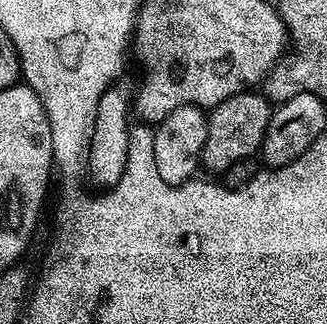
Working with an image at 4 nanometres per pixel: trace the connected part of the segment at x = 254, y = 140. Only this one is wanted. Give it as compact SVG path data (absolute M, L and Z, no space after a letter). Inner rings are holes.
M249 89L211 108L206 129L206 145L202 156L203 170L223 173L234 161L251 159L263 148L264 134L274 110L263 94Z

